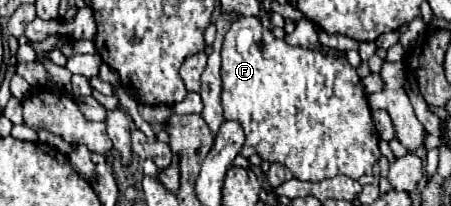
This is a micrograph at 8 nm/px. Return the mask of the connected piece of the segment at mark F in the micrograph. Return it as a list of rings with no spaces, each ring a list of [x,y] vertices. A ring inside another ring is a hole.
[[[239,16],[225,34],[221,50],[221,78],[223,78],[223,114],[227,120],[239,120],[245,130],[245,144],[241,156],[259,154],[267,162],[285,164],[297,180],[321,182],[337,174],[359,178],[371,174],[373,164],[381,158],[379,134],[375,130],[365,88],[349,66],[347,58],[331,58],[299,46],[289,46],[285,40],[263,30],[257,16]]]

